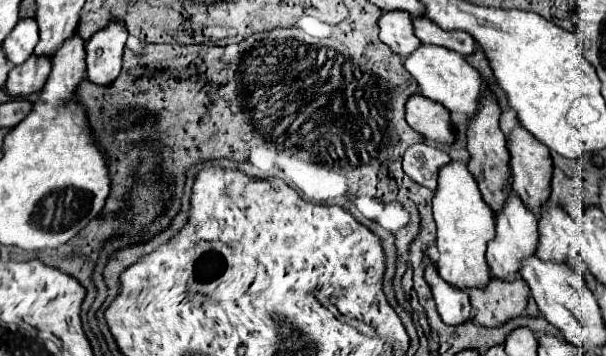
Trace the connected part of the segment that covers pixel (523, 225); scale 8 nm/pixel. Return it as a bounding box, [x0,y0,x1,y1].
[485,191,537,279]

